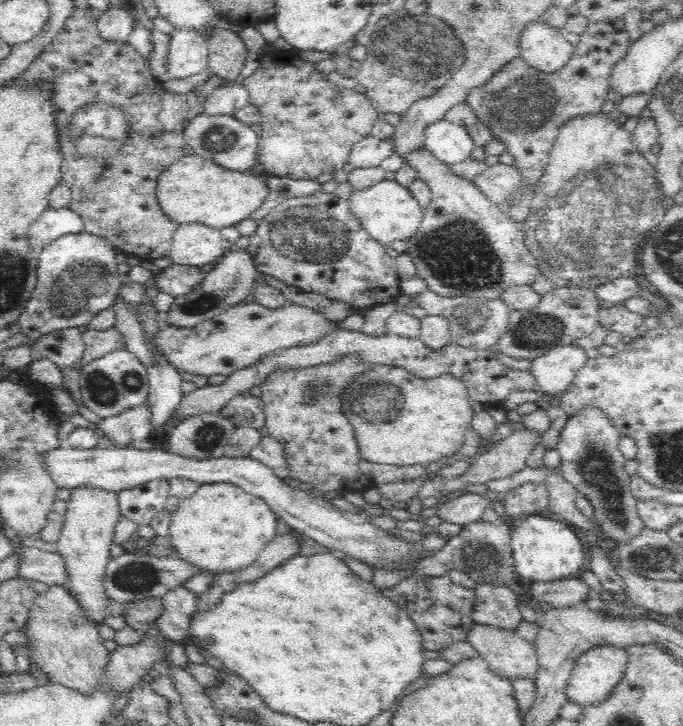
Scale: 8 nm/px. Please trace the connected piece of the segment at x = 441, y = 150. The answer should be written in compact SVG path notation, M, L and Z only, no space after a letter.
M445 119L428 124L422 132L422 140L433 155L447 164L462 162L470 157L476 147L464 125Z

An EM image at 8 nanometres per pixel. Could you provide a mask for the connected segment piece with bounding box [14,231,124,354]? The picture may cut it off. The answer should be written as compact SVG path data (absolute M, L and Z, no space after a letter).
M82 231L80 234L67 234L63 237L57 238L54 242L51 242L48 246L45 246L42 250L40 250L40 252L36 253L36 284L34 284L34 288L32 288L32 292L30 292L30 298L28 298L26 300L26 304L24 304L24 312L22 312L22 314L20 314L20 316L18 316L18 318L14 321L15 324L18 324L20 334L24 334L24 336L26 336L26 340L29 342L26 347L30 349L30 354L33 353L33 348L43 336L50 334L52 331L61 331L64 329L87 325L92 318L100 312L100 310L107 309L114 304L119 296L119 288L124 280L124 278L118 275L116 253L117 250L112 245L106 243L106 239L88 234L86 231Z

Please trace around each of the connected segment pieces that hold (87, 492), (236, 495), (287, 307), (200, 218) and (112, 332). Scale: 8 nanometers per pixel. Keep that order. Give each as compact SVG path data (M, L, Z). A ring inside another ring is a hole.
M80 484L70 488L70 498L66 500L64 523L57 540L57 550L61 552L69 570L67 580L69 590L87 612L93 622L102 622L107 618L104 613L107 596L100 585L100 576L104 566L110 560L109 548L121 511L119 510L118 493L89 484Z
M234 482L204 483L197 487L192 496L180 498L179 502L177 510L172 513L170 541L177 550L176 556L195 562L206 572L219 574L224 570L236 570L236 568L252 564L276 535L279 518L266 500L244 492Z
M247 299L198 326L189 329L168 326L157 337L161 342L161 350L178 370L208 378L214 374L228 377L236 370L256 365L276 351L316 344L321 338L338 330L340 321L330 320L324 316L324 312L314 308L292 302L272 308Z
M196 153L184 155L173 162L156 180L156 198L162 213L176 225L200 223L220 230L248 218L266 198L264 182L267 175L241 174L216 165Z
M110 326L106 330L88 329L83 332L83 337L85 340L85 351L80 362L81 366L82 363L90 362L90 360L114 350L114 348L125 346L125 338L115 326Z

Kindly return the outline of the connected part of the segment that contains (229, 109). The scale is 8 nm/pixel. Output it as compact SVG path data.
M230 82L218 87L210 95L204 98L204 108L200 110L200 115L206 117L234 116L236 110L249 105L248 91L242 86Z

